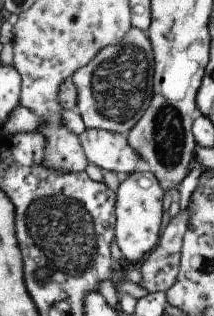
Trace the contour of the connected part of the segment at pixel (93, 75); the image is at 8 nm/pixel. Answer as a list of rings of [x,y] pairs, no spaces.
[[[131,26],[126,36],[115,45],[100,49],[87,65],[69,78],[76,87],[77,113],[86,129],[107,130],[126,135],[143,117],[152,98],[154,53],[148,35]]]

